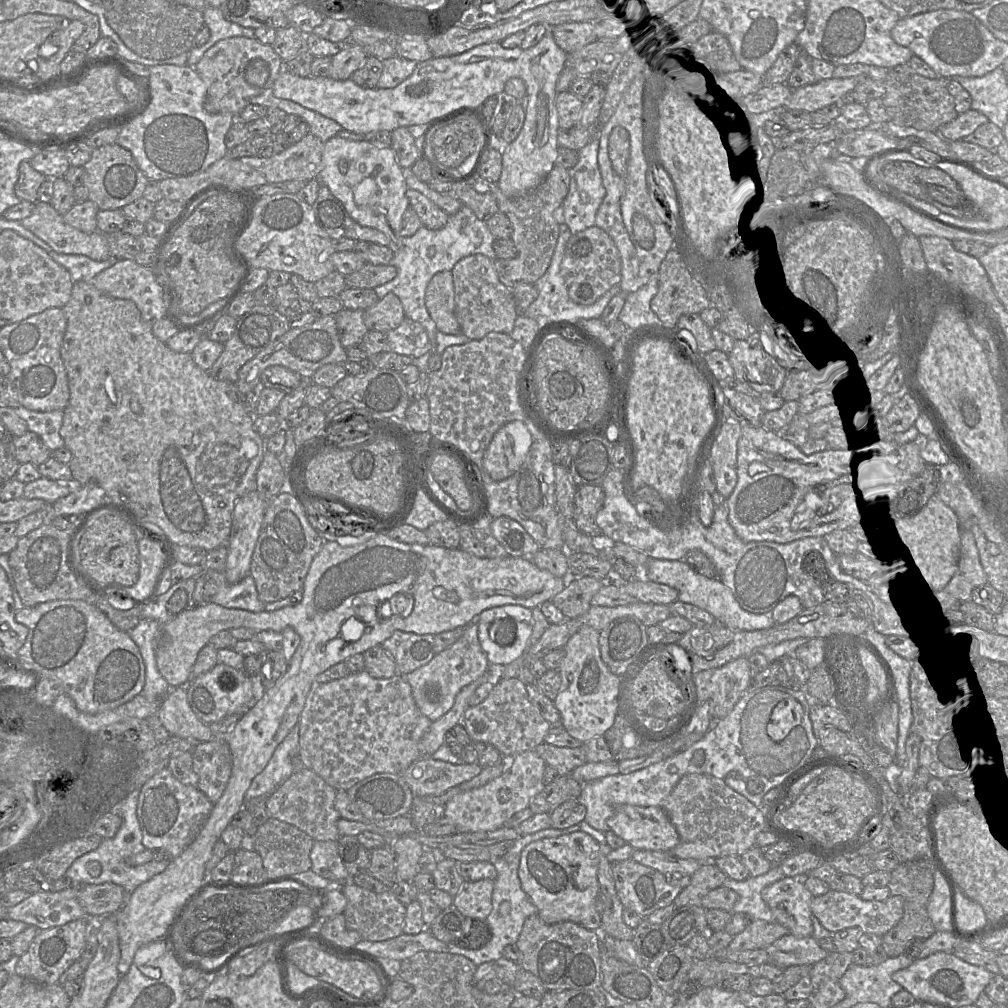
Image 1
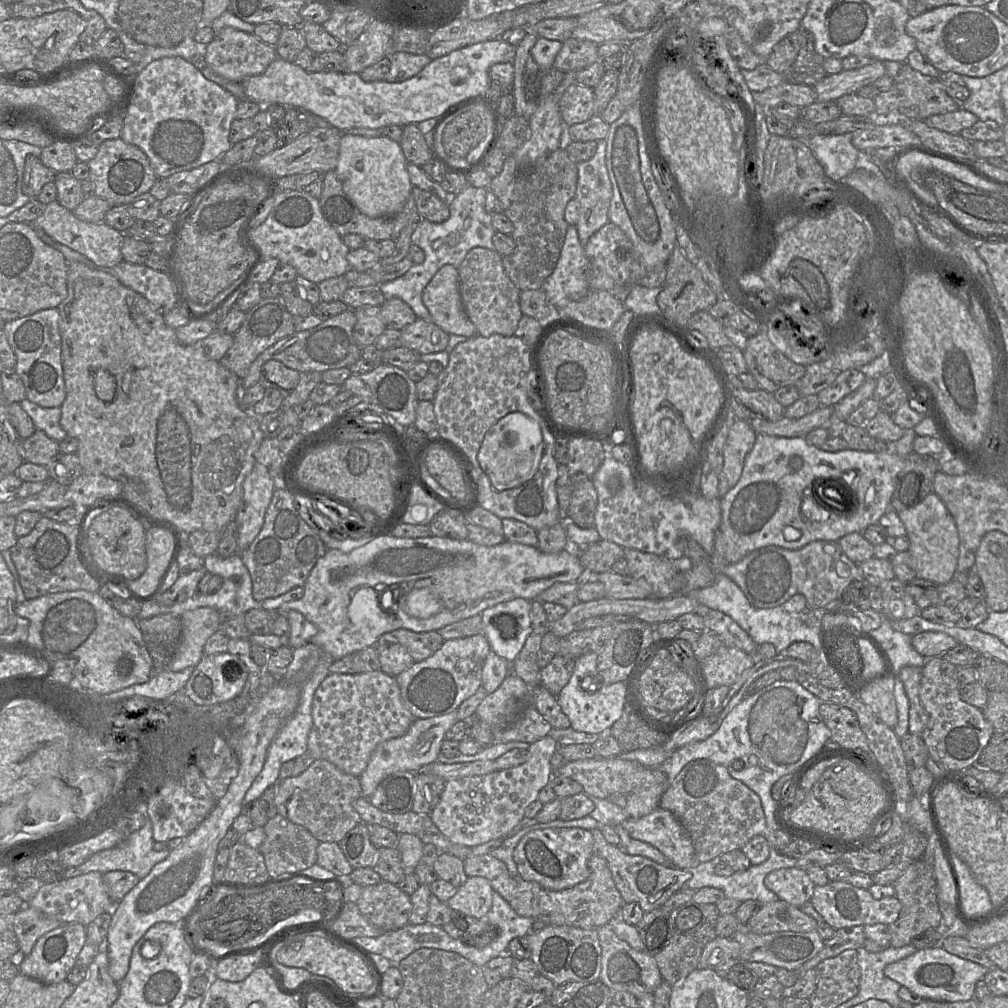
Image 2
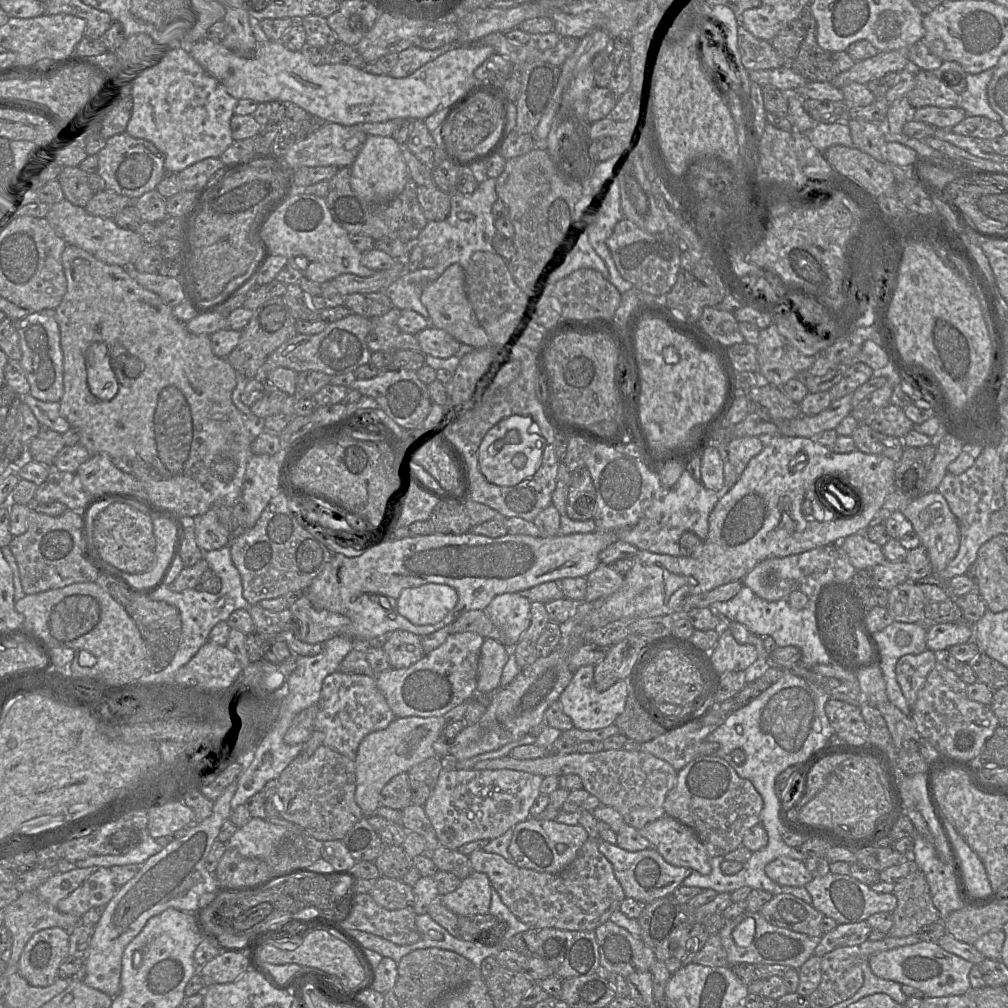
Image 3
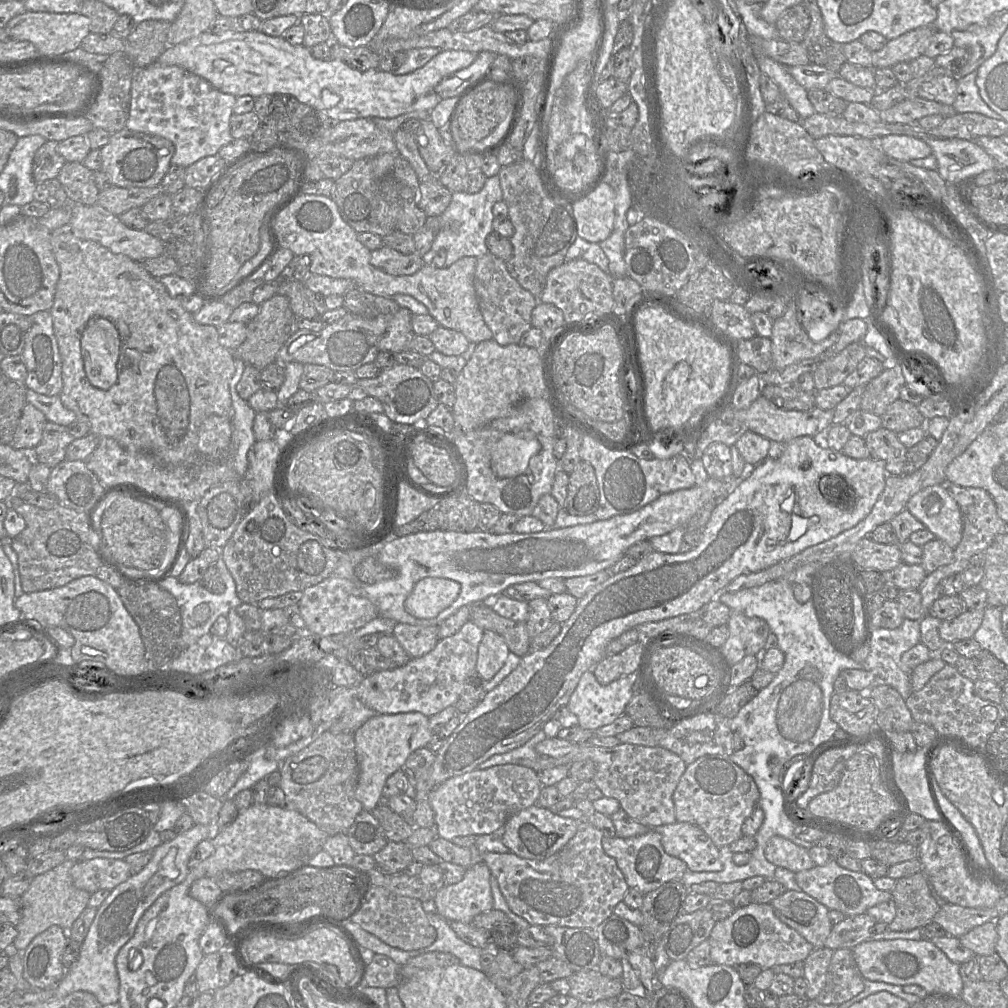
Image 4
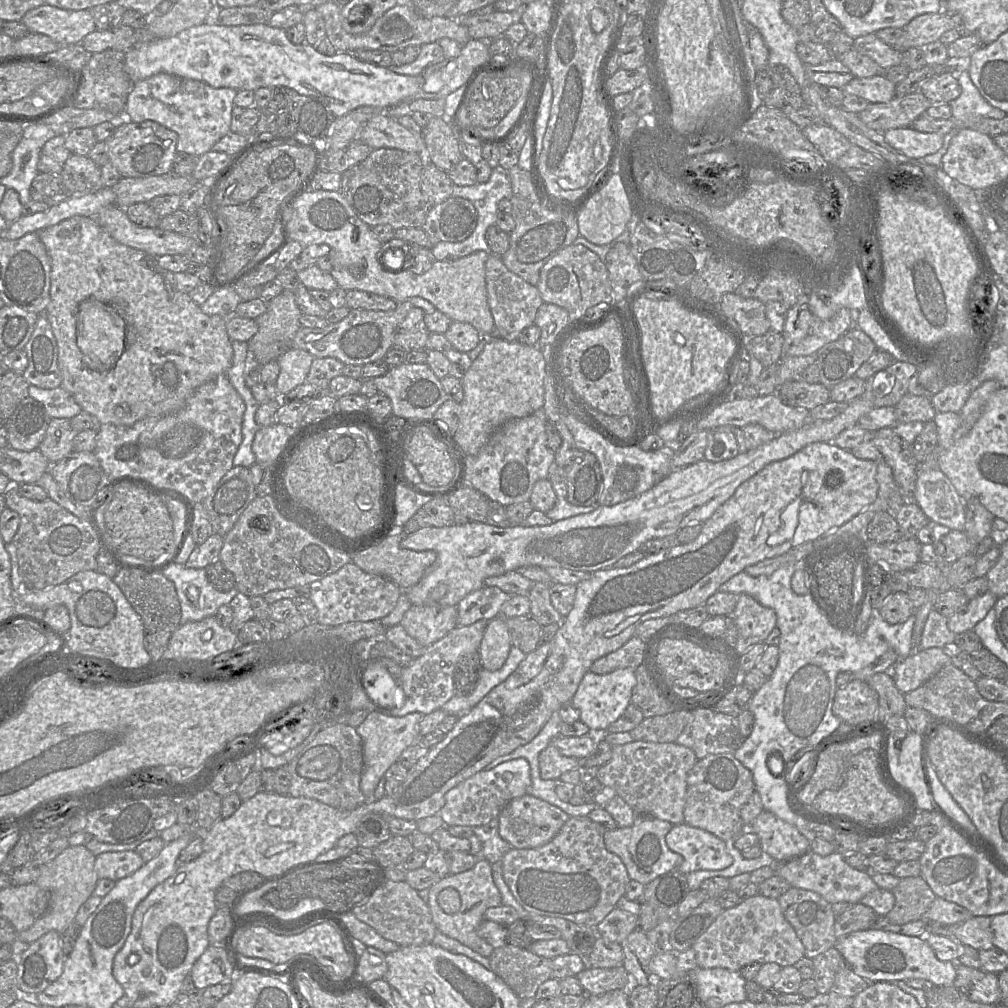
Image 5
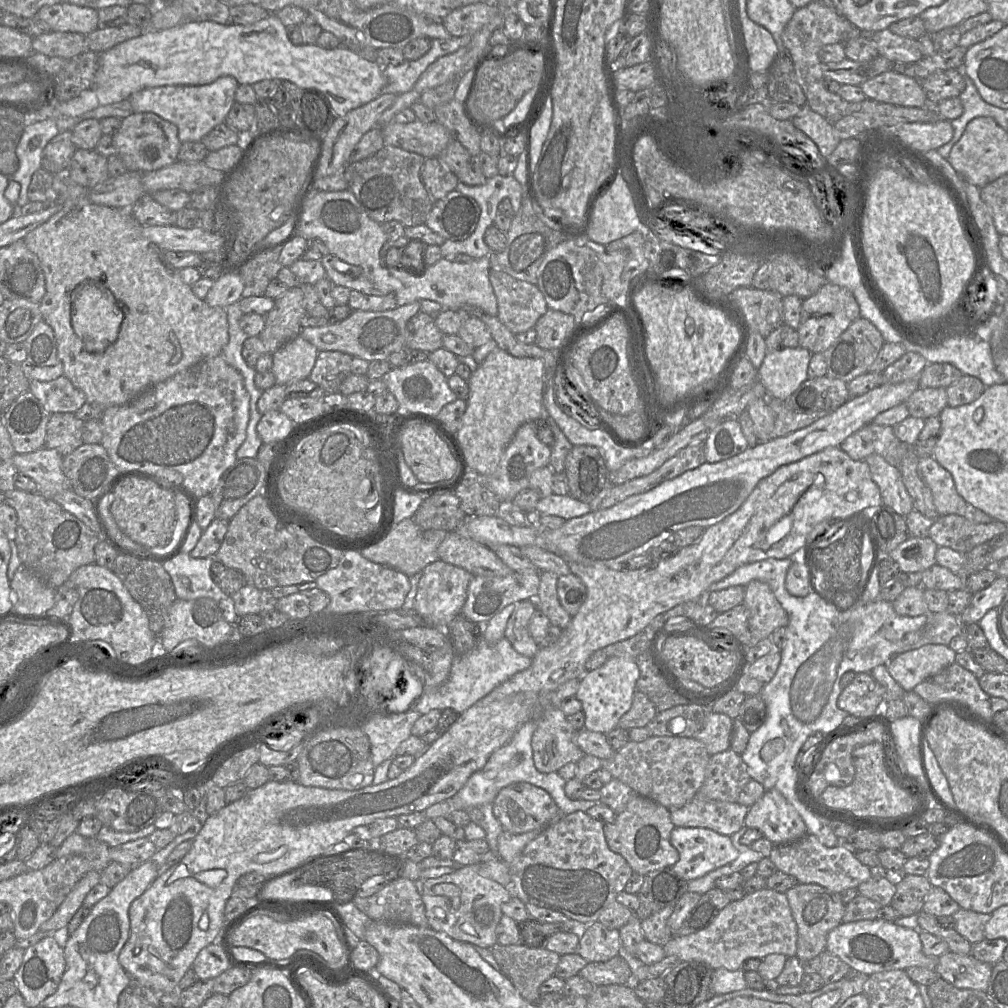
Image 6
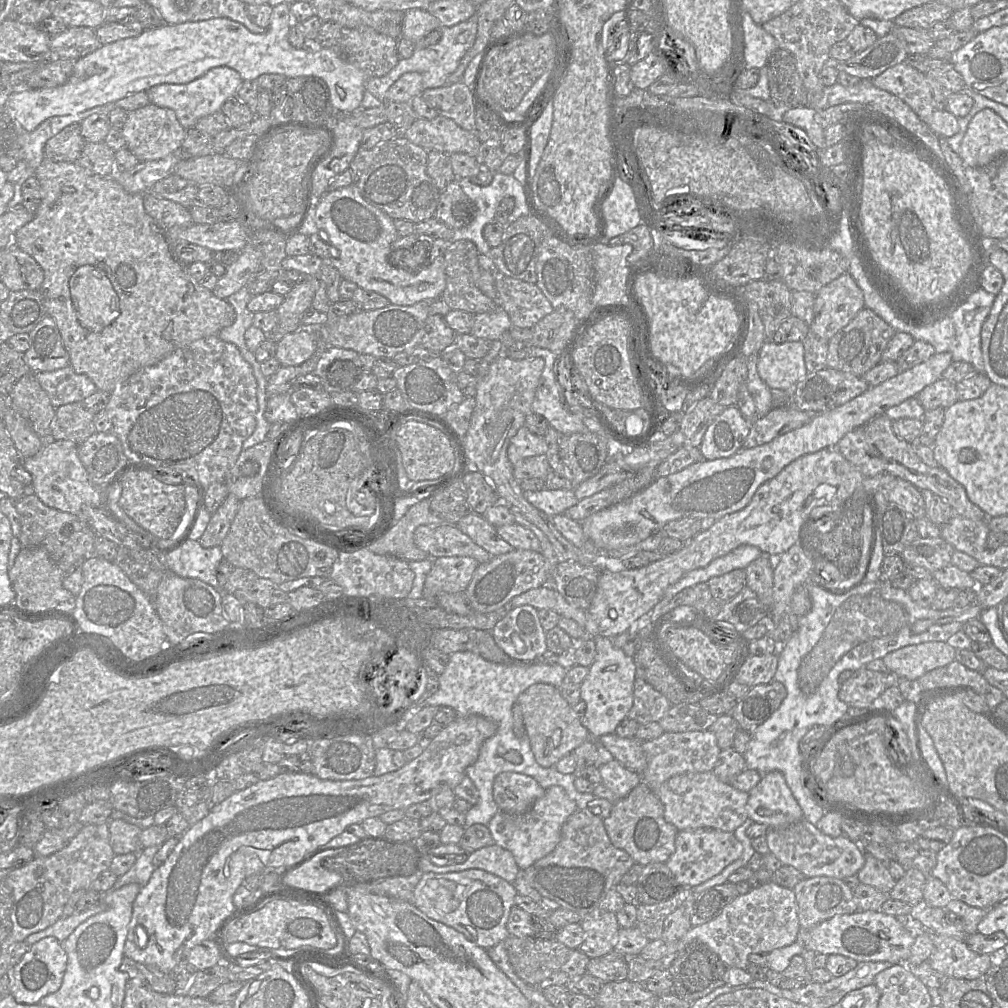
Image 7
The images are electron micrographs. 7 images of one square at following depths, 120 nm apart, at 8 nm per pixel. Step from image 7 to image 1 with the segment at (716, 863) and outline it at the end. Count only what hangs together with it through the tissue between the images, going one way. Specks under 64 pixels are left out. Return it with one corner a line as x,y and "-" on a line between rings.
620,805
607,825
634,850
669,852
679,843
677,830
661,807

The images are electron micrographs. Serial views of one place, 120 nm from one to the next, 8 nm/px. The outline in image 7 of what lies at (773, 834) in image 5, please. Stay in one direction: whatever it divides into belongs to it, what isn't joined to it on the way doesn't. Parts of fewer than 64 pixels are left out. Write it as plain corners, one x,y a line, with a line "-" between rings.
771,771
761,775
760,782
748,793
746,811
752,822
764,824
768,829
786,827
804,818
801,807
780,771

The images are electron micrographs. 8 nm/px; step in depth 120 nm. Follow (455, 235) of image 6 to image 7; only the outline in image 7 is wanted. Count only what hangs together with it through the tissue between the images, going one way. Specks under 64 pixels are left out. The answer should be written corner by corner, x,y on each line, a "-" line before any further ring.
457,178
441,191
435,218
453,230
468,225
475,218
475,204
464,193

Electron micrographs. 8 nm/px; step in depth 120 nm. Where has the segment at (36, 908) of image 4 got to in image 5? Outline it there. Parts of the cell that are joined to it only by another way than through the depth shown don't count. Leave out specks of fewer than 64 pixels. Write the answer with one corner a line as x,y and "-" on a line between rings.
85,845
69,846
55,859
42,866
35,883
50,894
50,903
45,913
33,925
17,933
17,938
32,943
50,930
61,932
75,920
81,905
93,894
99,877
95,871
96,856

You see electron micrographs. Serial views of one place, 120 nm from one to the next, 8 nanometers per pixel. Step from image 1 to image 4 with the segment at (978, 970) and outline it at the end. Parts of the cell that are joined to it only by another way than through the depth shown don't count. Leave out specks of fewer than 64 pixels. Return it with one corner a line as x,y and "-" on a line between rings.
929,939
867,940
852,948
852,953
863,978
893,985
919,985
928,994
960,997
963,979
960,964
951,961

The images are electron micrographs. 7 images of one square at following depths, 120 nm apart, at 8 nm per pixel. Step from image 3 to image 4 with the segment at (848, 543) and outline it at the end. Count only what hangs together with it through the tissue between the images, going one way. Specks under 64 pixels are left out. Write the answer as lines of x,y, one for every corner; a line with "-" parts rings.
866,536
855,546
851,561
859,569
892,570
903,563
899,544
881,544

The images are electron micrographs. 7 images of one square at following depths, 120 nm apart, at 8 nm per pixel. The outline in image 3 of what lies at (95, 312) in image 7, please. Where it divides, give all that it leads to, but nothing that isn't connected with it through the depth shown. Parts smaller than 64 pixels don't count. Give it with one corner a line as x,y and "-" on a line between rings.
93,343
86,352
87,385
99,399
111,400
118,392
118,381
111,367
109,350
104,343

